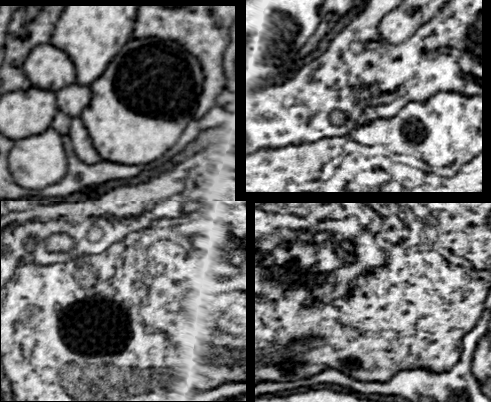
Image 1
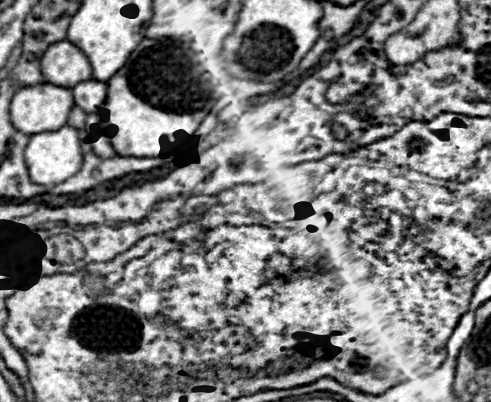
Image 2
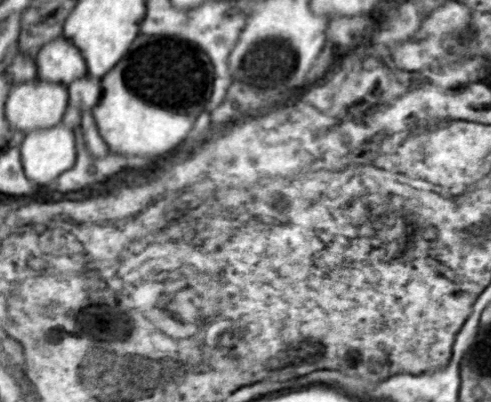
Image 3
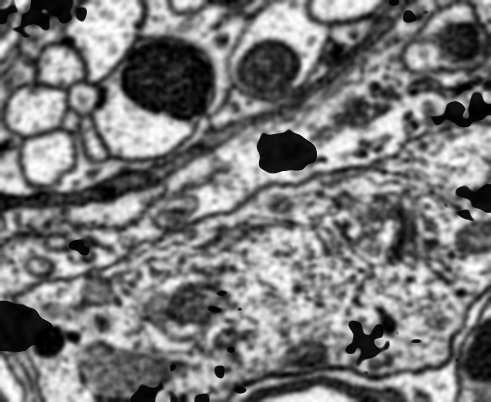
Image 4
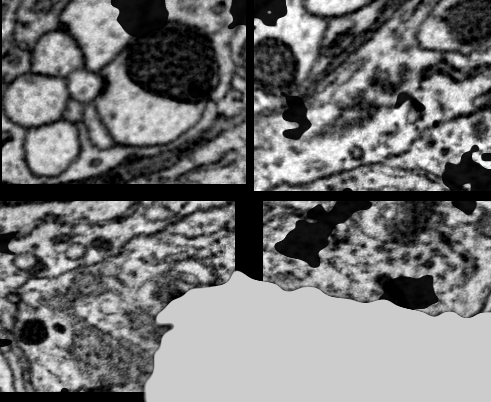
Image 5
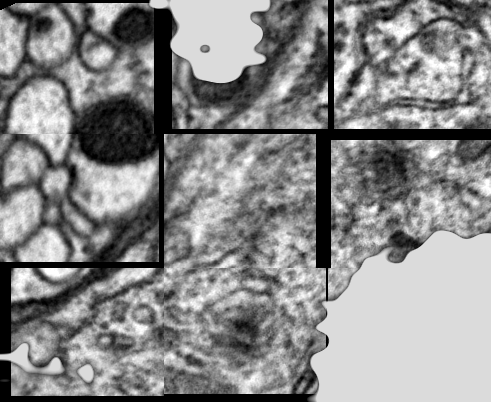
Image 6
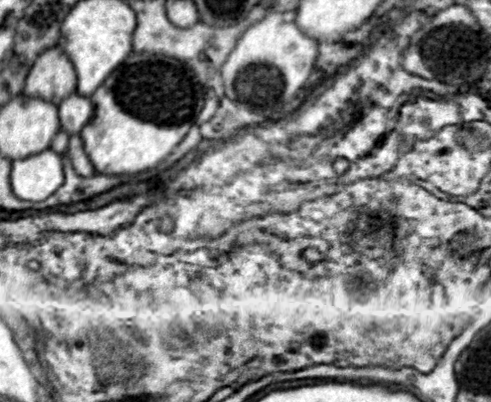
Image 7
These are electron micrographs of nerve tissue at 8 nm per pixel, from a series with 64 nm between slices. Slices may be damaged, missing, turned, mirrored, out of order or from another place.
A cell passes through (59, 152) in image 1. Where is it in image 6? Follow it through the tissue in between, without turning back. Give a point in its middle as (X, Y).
(42, 257)

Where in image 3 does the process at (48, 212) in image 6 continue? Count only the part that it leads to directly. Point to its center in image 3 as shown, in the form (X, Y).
(73, 118)

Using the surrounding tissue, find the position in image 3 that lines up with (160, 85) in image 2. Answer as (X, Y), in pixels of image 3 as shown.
(155, 79)

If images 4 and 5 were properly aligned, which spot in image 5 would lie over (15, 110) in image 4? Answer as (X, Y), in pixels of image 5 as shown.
(15, 96)

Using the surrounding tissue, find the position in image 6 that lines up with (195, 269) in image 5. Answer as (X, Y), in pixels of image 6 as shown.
(246, 282)

